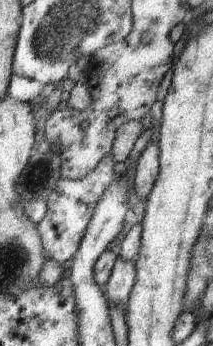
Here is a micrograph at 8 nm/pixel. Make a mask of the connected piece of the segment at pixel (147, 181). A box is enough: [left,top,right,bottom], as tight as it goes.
[134,143,160,201]

